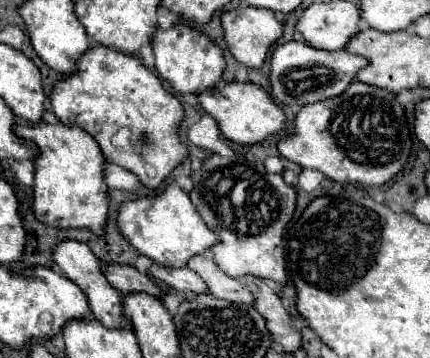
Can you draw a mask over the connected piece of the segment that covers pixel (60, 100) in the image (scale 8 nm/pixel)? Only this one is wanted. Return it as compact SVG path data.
M99 44L81 54L81 58L75 62L75 68L77 70L73 74L63 76L51 88L49 100L55 116L63 124L73 122L87 134L91 134L93 140L99 144L107 162L119 164L125 170L133 172L143 186L157 188L165 180L165 176L187 156L187 148L177 138L177 126L183 118L183 108L179 100L173 94L169 94L163 88L161 80L151 70L147 70L137 58Z

